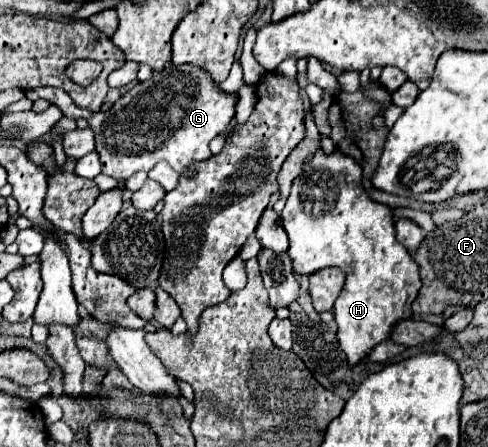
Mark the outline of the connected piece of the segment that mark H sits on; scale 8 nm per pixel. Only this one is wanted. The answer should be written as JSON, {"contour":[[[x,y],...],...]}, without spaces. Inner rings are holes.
{"contour":[[[316,150],[302,166],[302,174],[292,182],[292,192],[286,200],[286,206],[280,214],[282,226],[290,238],[288,254],[292,258],[294,272],[312,274],[326,266],[336,266],[346,274],[344,288],[336,300],[336,322],[338,322],[338,342],[348,356],[350,364],[360,362],[378,342],[386,340],[390,328],[404,318],[412,316],[412,302],[420,290],[420,274],[418,264],[396,240],[394,234],[394,216],[386,204],[374,202],[366,188],[362,186],[362,168],[360,164],[340,152],[334,150],[326,154],[324,150]]]}

